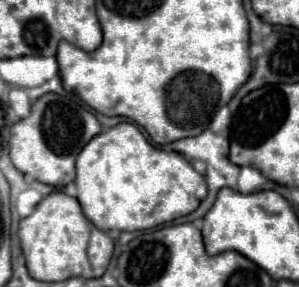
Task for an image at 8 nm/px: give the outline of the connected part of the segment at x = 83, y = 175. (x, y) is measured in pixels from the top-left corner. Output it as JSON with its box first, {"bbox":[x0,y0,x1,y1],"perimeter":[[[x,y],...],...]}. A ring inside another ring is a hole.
{"bbox":[76,122,206,231],"perimeter":[[[129,122],[98,133],[80,151],[76,187],[84,215],[100,231],[152,229],[196,211],[206,197],[204,177],[194,171],[184,155],[150,145],[142,131]]]}

